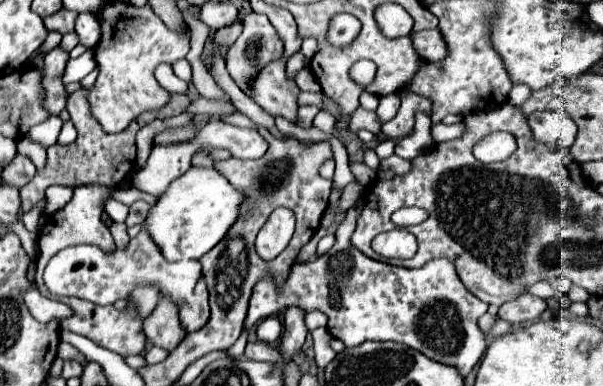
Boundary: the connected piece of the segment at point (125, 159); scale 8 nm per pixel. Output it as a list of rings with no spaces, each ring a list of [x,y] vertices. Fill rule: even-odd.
[[[86,88],[76,90],[74,94],[70,94],[68,106],[66,106],[70,112],[70,120],[74,122],[78,130],[78,138],[66,146],[60,146],[60,144],[50,146],[44,168],[40,168],[36,176],[26,186],[20,188],[24,212],[30,212],[44,198],[44,190],[52,184],[60,184],[68,188],[78,188],[84,184],[104,184],[112,194],[118,188],[118,184],[128,176],[128,172],[134,168],[134,160],[136,160],[134,136],[140,130],[140,126],[128,126],[126,130],[118,134],[104,132],[104,128],[98,124],[98,120],[90,112],[86,94],[88,94]]]

